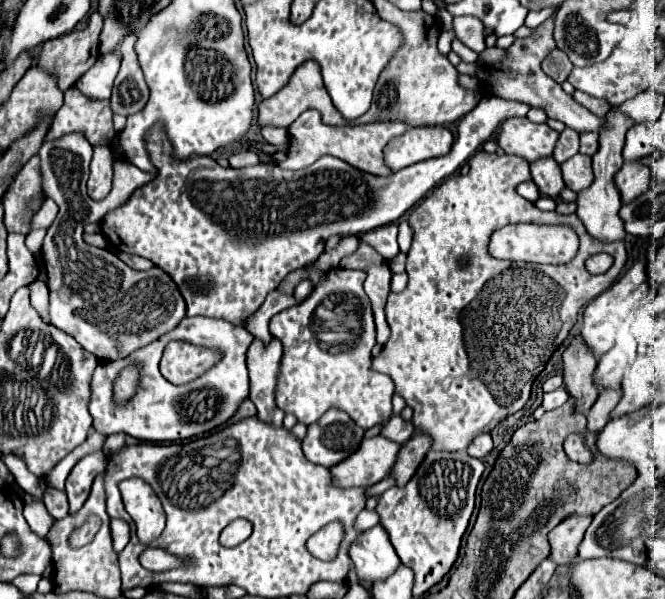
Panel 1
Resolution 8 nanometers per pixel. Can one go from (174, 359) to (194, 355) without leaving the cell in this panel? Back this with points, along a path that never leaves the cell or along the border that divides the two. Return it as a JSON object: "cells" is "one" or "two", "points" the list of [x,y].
{"cells":"one","points":[[185,363]]}

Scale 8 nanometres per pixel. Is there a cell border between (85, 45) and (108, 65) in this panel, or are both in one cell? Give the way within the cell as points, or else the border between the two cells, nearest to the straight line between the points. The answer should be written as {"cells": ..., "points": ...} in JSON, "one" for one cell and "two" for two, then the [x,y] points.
{"cells":"two","points":[[75,86],[81,79],[81,76],[84,76],[85,72],[89,71],[89,68],[97,61],[100,55]]}

